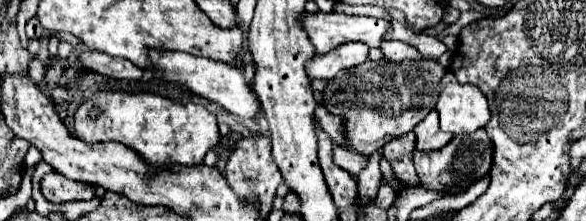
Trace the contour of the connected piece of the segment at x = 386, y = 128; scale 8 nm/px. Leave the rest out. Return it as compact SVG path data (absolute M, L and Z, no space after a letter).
M364 61L354 69L340 71L326 83L320 105L344 119L344 141L342 147L362 155L372 155L384 147L386 141L396 139L414 129L434 107L438 97L438 81L446 73L436 61Z

